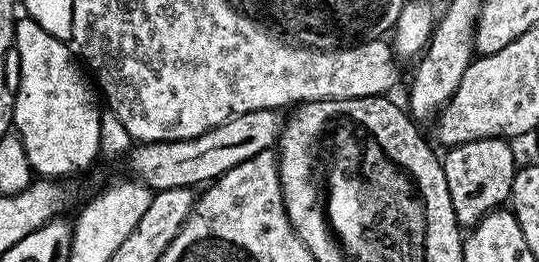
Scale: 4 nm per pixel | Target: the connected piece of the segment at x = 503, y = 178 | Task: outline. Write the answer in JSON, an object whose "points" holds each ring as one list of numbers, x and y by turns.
{"points":[[479,139,463,143,457,147,447,148,443,156,444,172,446,173,446,189,450,189,450,205,454,205,454,217,460,222,461,228,471,229,482,221,490,212,503,208,509,202,511,187,514,185,518,162,512,152,513,144,503,139]]}

